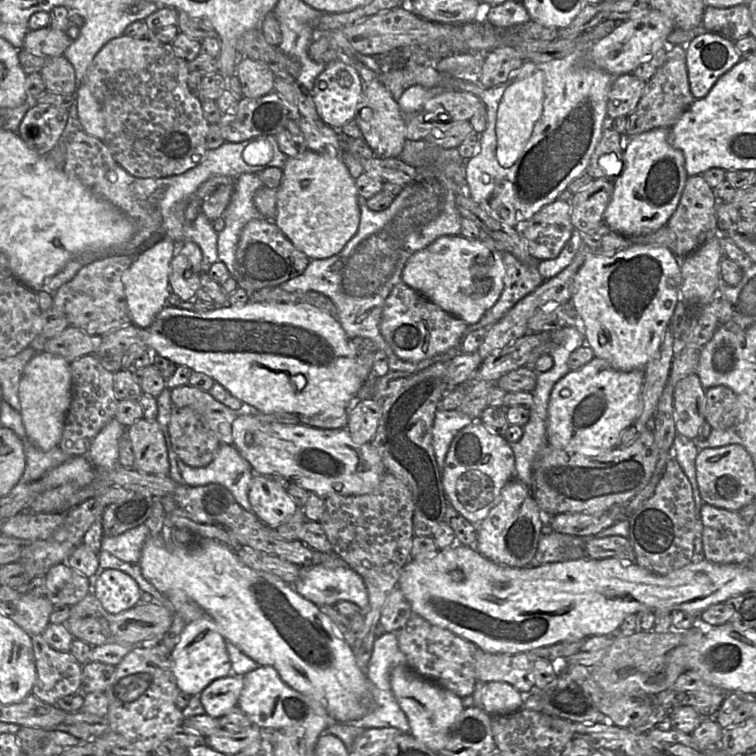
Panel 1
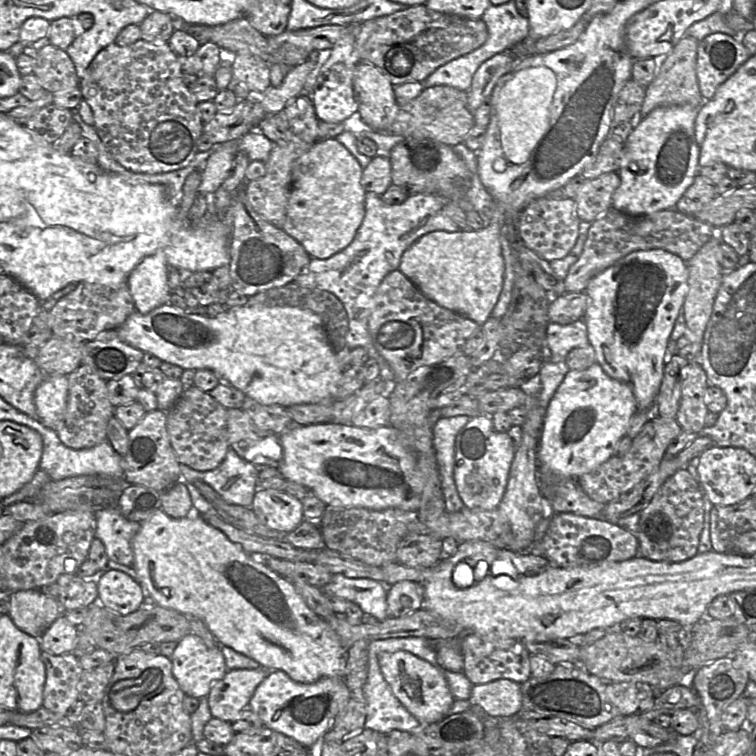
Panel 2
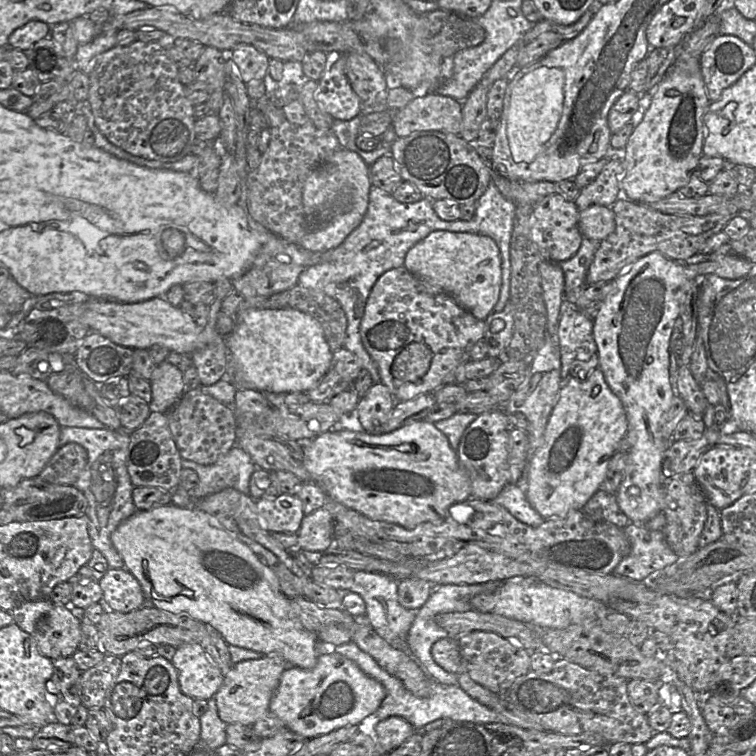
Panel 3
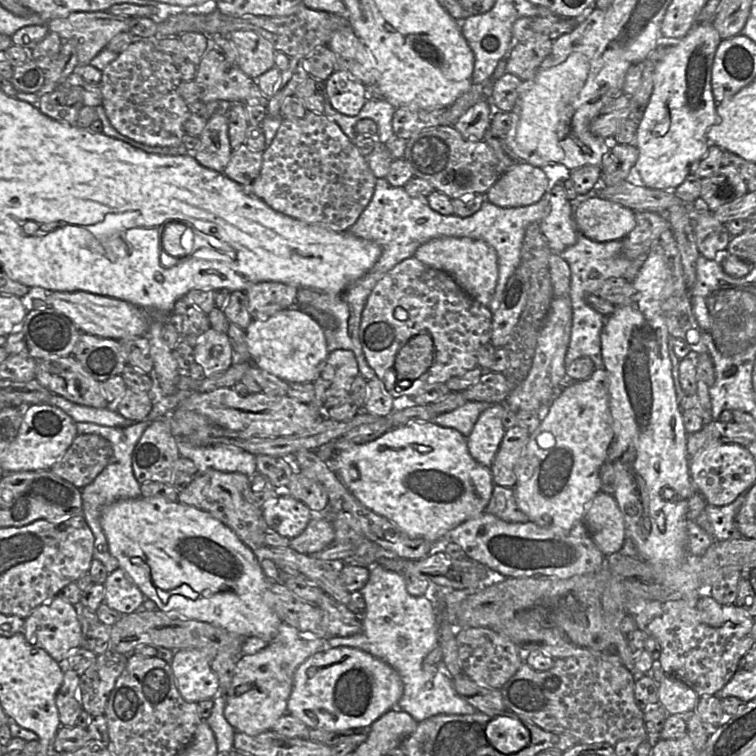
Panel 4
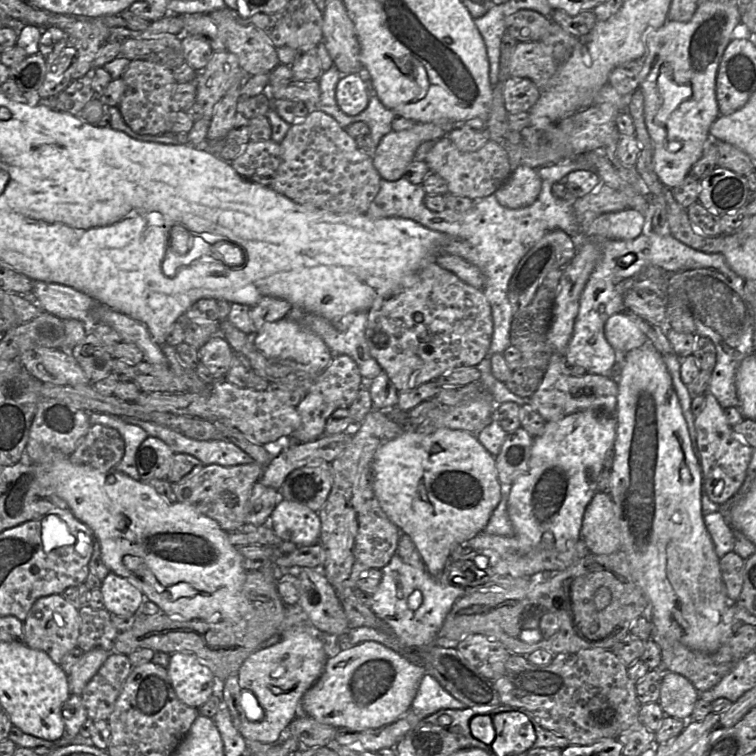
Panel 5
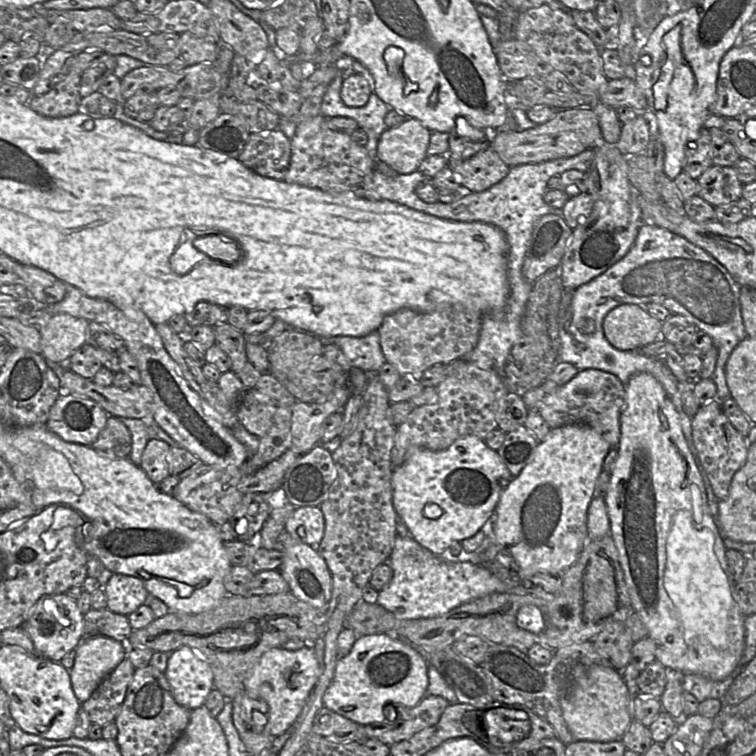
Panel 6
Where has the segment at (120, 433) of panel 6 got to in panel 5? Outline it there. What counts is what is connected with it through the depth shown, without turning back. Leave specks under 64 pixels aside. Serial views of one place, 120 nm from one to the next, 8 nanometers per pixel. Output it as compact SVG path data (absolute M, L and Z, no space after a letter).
M94 424L68 458L73 464L110 470L121 461L124 452L124 440L116 429Z

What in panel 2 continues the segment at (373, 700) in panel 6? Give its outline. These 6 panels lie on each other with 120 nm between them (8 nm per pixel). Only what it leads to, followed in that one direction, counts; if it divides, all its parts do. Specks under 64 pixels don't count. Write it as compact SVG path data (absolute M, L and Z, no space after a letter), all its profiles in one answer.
M268 670L267 676L258 685L253 696L251 697L248 707L259 716L259 718L262 720L262 722L264 724L264 727L274 730L276 732L280 732L280 733L298 741L302 746L304 746L306 749L308 749L308 755L309 755L309 752L310 752L309 750L313 749L315 746L318 746L319 742L322 739L322 736L327 732L328 729L331 728L331 723L338 716L340 711L344 708L344 706L346 705L346 703L348 701L348 698L349 698L349 691L347 689L345 680L343 678L339 678L339 677L327 678L327 677L325 677L325 678L321 678L311 684L302 684L302 683L297 683L297 682L293 681L284 671Z

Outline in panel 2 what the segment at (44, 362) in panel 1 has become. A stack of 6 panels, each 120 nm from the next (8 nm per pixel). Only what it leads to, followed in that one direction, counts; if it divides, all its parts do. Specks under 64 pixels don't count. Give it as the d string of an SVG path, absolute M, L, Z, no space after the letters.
M65 375L46 376L34 392L38 420L47 428L55 427L64 415L68 396L68 379Z

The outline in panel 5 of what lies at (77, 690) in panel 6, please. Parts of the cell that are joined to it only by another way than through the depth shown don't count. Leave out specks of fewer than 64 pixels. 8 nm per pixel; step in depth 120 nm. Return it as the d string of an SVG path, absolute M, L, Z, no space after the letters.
M94 648L84 652L68 675L71 693L81 695L86 684L98 672L111 652Z

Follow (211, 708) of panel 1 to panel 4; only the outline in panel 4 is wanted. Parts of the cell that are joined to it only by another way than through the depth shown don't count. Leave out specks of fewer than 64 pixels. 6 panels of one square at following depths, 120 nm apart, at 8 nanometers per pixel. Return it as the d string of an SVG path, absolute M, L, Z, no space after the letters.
M281 622L277 635L265 649L241 656L238 660L231 684L225 692L226 720L236 731L250 736L272 730L275 722L287 713L296 669L310 656L326 648L327 639L309 636Z

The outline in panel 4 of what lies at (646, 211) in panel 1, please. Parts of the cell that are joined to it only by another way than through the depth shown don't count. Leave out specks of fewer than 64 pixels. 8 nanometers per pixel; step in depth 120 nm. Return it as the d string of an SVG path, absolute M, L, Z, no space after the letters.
M711 21L696 23L683 38L661 39L670 44L657 64L653 90L637 122L634 144L638 158L627 182L657 190L675 190L706 155L710 142L707 131L716 121L716 102L711 88L711 71L721 42Z

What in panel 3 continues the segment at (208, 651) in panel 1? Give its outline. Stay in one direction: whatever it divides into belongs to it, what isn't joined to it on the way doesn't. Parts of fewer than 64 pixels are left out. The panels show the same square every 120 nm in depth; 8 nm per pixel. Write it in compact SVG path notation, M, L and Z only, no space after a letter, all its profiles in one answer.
M190 643L177 647L171 660L176 672L181 691L192 699L209 700L215 696L221 687L224 674L207 656L202 645Z

